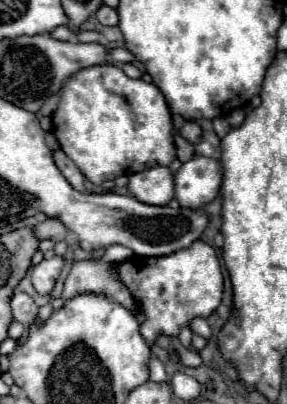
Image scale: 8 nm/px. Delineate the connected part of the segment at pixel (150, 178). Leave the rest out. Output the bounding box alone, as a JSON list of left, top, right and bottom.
[128,167,174,205]

